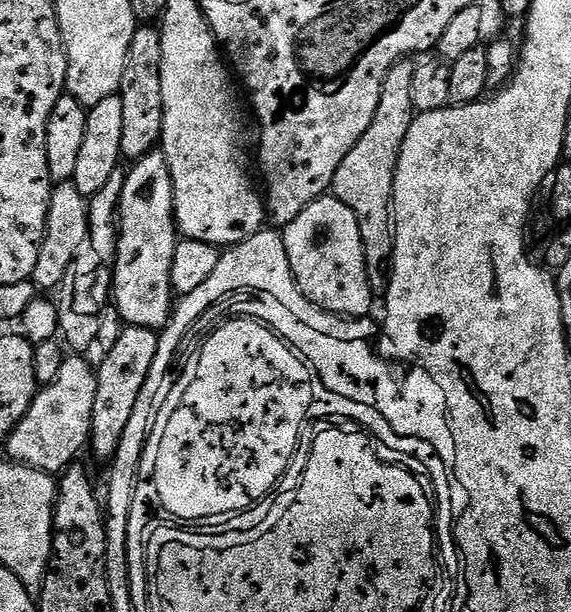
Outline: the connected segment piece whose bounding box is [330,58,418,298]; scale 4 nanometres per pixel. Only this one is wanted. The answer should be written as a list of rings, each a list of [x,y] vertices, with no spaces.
[[[405,58],[393,66],[390,74],[386,74],[382,98],[378,98],[378,110],[374,110],[374,122],[370,122],[370,130],[366,130],[366,134],[358,138],[354,150],[350,150],[346,158],[342,158],[342,166],[338,166],[338,174],[334,174],[330,189],[331,195],[350,206],[350,210],[354,210],[354,218],[358,218],[362,250],[368,267],[368,281],[372,287],[372,295],[376,298],[384,298],[388,294],[392,249],[396,247],[392,214],[394,178],[406,134],[410,134],[410,126],[418,115],[414,97],[410,94],[410,89],[414,87],[416,66],[415,59]]]

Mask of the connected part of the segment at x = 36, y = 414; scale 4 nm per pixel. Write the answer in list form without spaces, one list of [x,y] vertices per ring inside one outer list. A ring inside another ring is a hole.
[[[68,354],[64,357],[62,370],[54,382],[43,385],[37,391],[30,410],[22,418],[16,429],[10,433],[6,441],[7,455],[17,464],[28,464],[43,472],[63,473],[69,464],[77,459],[80,451],[89,447],[92,439],[92,419],[94,418],[94,394],[98,394],[97,369],[87,360],[84,354]]]

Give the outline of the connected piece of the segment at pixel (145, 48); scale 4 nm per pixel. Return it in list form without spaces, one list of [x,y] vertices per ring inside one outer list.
[[[137,27],[118,94],[122,98],[122,153],[129,161],[135,162],[153,151],[164,135],[162,38],[159,27]]]

